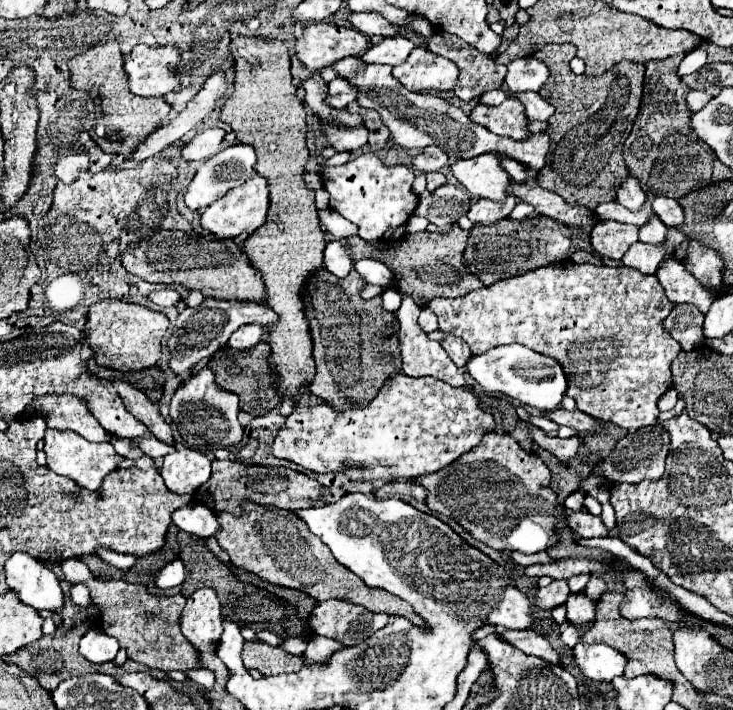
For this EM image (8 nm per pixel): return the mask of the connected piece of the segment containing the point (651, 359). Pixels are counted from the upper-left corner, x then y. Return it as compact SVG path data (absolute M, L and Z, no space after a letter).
M571 260L555 262L483 286L461 298L433 298L427 308L437 314L439 328L463 338L473 354L481 354L491 346L517 342L539 354L557 358L569 378L565 394L577 402L577 408L601 422L613 422L625 430L655 426L659 418L657 400L673 386L671 362L681 352L681 346L663 328L663 320L669 316L673 302L665 296L657 276L643 276L627 266L609 268L575 264Z

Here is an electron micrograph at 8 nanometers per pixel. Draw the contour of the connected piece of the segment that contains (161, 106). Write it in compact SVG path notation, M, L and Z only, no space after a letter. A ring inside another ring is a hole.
M113 40L103 42L103 44L99 44L99 46L93 46L93 48L89 48L87 52L73 56L73 58L67 62L67 66L69 66L69 72L71 72L71 80L69 80L71 88L75 88L75 90L87 90L89 96L91 96L91 100L97 104L97 110L95 110L95 124L97 124L97 128L103 126L103 124L109 124L109 136L105 136L105 146L107 146L107 150L103 150L103 152L109 152L109 150L111 150L111 154L129 156L129 154L133 152L133 146L137 146L137 144L143 142L151 132L155 132L155 130L159 128L161 120L169 114L169 106L165 104L163 98L143 98L143 96L131 94L131 90L129 90L129 86L127 86L127 74L125 74L125 70L123 70L123 58L121 58L121 54L119 54L117 42L113 42Z

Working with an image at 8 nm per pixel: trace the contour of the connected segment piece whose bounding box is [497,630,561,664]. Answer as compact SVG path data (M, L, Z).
M499 630L497 632L499 638L505 638L505 642L509 642L511 646L515 646L517 650L529 654L529 656L537 656L543 658L551 664L559 664L561 658L555 650L551 650L549 640L533 630Z

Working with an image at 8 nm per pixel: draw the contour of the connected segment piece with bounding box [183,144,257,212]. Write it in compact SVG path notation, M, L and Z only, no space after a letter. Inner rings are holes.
M235 144L235 146L231 146L231 148L221 150L221 152L215 154L213 158L205 160L205 162L199 166L199 170L195 172L191 184L187 186L187 192L185 192L185 196L183 196L185 206L187 206L189 210L195 210L195 212L205 210L205 208L211 206L213 202L217 202L219 198L223 198L227 190L231 190L231 188L243 184L247 178L251 178L251 176L255 174L255 170L253 170L253 162L255 162L255 160L257 160L257 158L255 158L255 150L253 150L251 146L245 146L245 144Z

